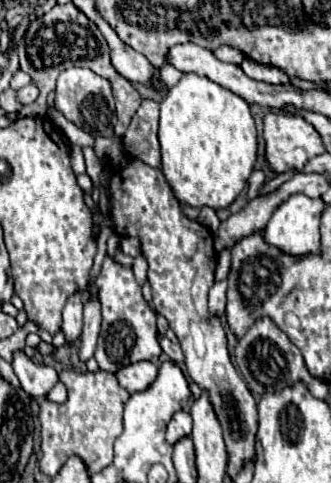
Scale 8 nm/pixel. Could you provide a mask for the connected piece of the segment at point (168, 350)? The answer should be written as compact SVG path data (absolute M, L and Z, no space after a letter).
M159 334L159 344L161 344L163 352L165 352L171 360L175 360L177 364L183 362L183 352L181 352L181 346L179 346L179 344L173 344L165 334Z

